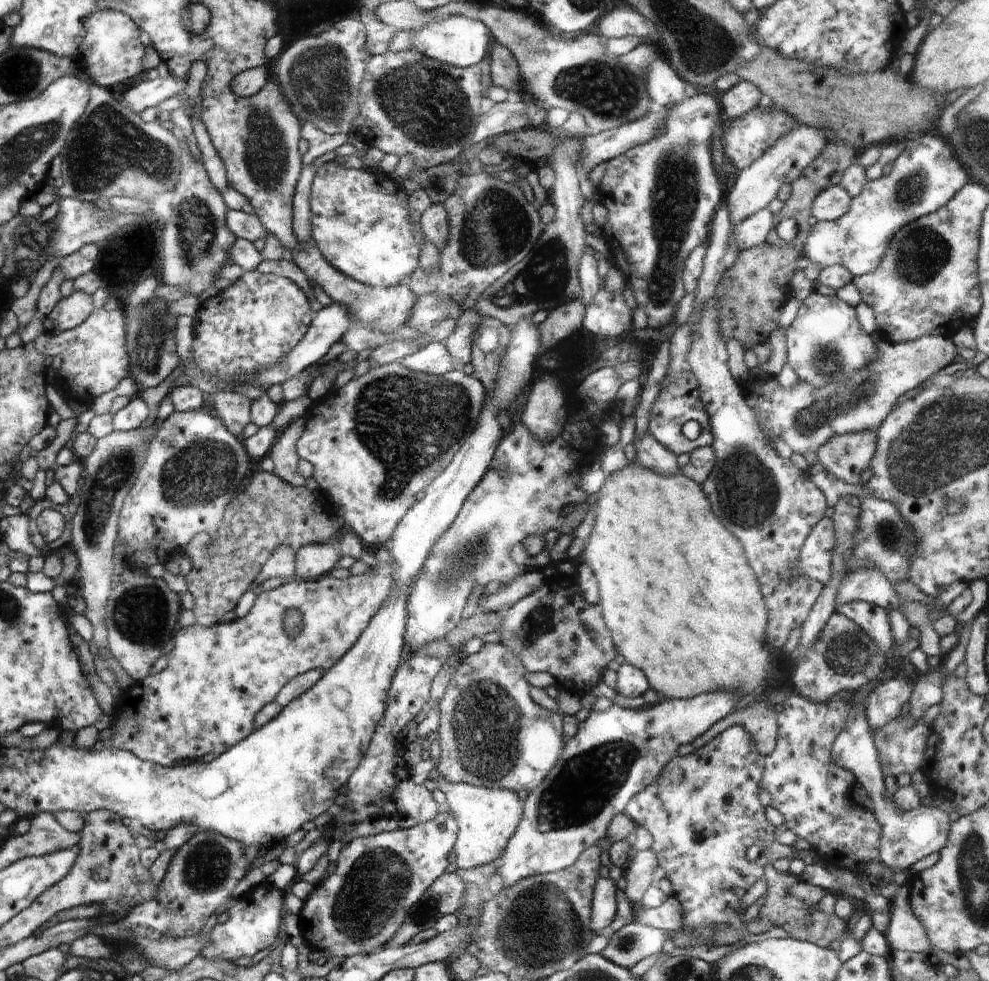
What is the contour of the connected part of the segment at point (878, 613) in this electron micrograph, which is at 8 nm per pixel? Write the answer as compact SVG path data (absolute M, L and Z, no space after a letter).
M853 600L842 604L841 612L867 632L883 655L896 644L890 629L888 612L882 607Z

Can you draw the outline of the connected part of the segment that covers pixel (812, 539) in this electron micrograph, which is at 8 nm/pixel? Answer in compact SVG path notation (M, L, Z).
M831 517L815 524L800 549L795 573L813 578L823 585L832 578L832 559L835 545L835 526Z

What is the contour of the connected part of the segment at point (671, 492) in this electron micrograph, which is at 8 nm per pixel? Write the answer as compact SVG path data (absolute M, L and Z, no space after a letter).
M630 462L629 467L607 477L599 489L594 505L594 520L596 520L593 522L594 530L588 536L588 540L584 543L584 550L581 552L582 560L584 560L582 564L590 567L598 580L599 605L602 607L603 619L610 629L615 649L624 656L626 663L644 672L650 686L661 698L691 699L702 693L716 691L734 693L741 689L742 695L758 693L759 699L767 699L764 694L770 694L774 689L781 689L774 687L779 680L782 680L782 672L774 664L767 641L769 610L761 593L756 573L753 572L738 539L734 538L730 531L716 520L716 516L712 518L712 508L710 508L708 498L702 492L701 485L685 477L681 472L665 477Z

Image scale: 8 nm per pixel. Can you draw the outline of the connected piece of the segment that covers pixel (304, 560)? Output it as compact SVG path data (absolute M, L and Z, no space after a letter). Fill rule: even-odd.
M340 543L302 546L296 551L295 574L306 581L329 575L342 558L339 547Z

